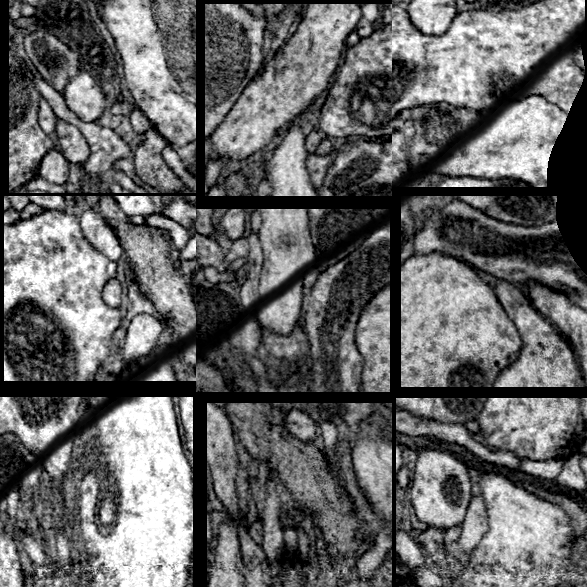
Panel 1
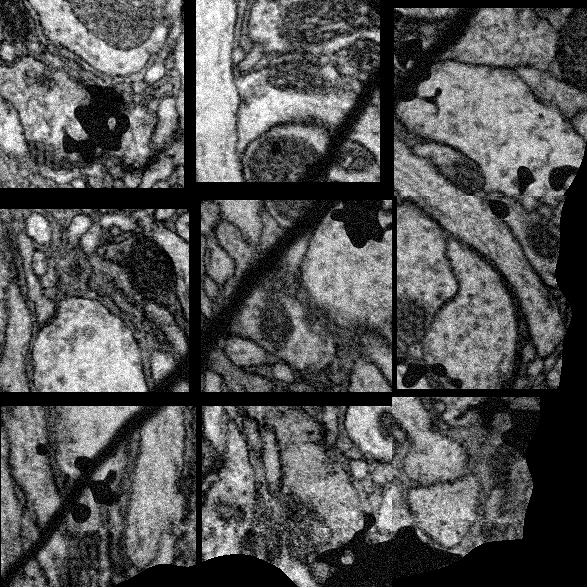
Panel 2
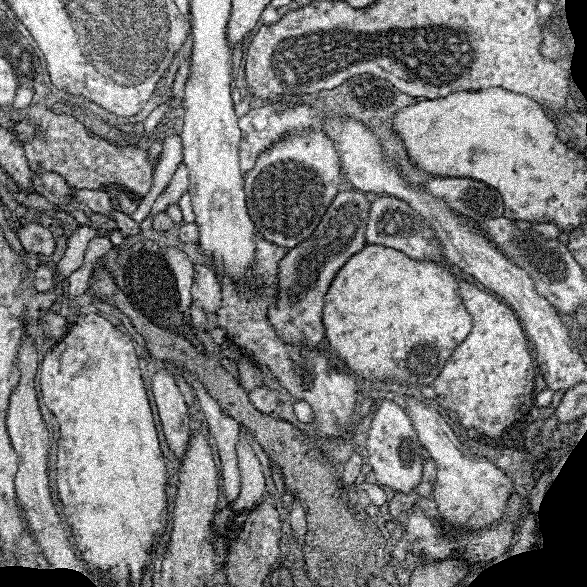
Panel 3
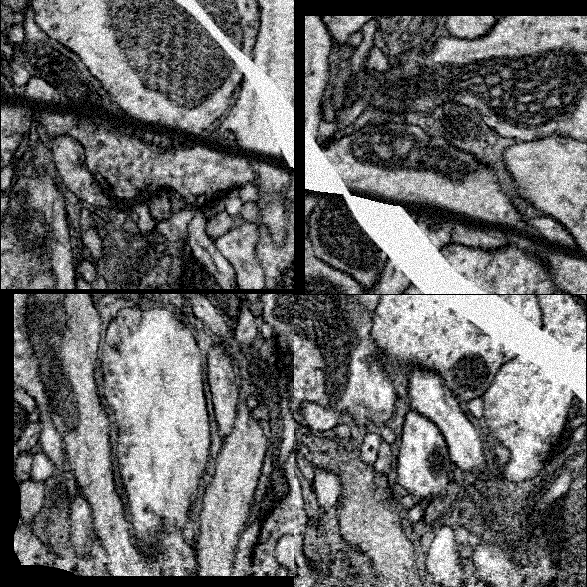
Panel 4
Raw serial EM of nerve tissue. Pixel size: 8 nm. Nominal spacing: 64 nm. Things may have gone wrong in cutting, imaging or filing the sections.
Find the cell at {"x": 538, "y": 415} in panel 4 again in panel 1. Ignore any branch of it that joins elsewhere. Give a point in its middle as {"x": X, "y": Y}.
{"x": 536, "y": 413}

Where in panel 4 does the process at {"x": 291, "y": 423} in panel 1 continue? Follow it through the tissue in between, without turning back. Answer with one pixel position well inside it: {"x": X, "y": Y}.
{"x": 315, "y": 417}

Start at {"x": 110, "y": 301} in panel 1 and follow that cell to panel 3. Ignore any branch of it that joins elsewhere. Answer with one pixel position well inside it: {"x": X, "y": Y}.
{"x": 44, "y": 281}

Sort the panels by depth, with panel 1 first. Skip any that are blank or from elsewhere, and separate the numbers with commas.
1, 3, 2, 4

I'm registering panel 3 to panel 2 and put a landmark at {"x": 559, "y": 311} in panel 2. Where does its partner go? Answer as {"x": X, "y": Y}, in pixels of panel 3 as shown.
{"x": 572, "y": 340}

